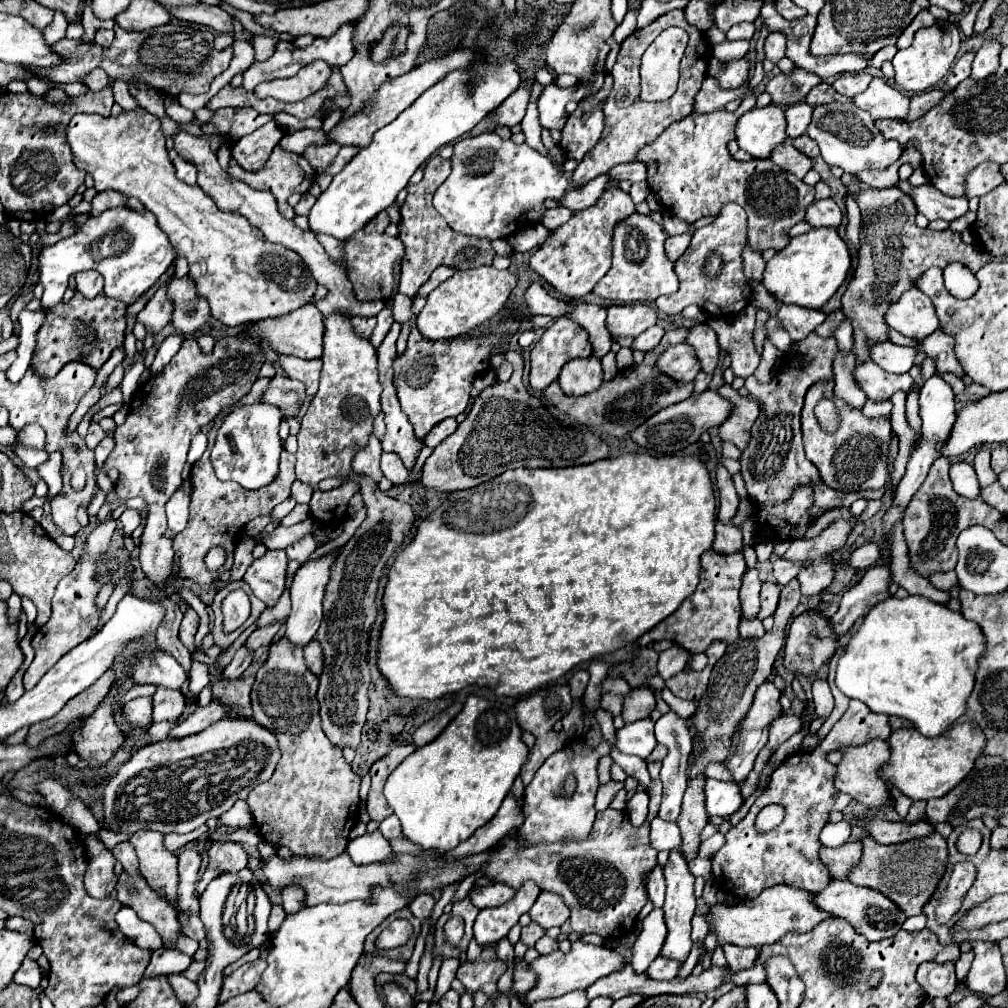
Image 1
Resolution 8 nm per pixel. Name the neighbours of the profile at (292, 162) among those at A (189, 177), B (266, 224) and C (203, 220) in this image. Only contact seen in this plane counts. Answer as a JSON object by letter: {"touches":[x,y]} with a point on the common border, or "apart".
{"A":"apart","B":{"touches":[261,189]},"C":"apart"}

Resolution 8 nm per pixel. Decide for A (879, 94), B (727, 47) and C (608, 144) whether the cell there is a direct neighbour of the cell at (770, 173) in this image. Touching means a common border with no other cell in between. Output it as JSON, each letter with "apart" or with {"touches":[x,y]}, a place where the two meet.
{"A":"apart","B":"apart","C":{"touches":[660,133]}}

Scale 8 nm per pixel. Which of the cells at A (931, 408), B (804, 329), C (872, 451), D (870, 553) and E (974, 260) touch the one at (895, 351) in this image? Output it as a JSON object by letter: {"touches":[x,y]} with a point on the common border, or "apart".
{"A":"apart","B":"apart","C":"apart","D":"apart","E":{"touches":[872,341]}}

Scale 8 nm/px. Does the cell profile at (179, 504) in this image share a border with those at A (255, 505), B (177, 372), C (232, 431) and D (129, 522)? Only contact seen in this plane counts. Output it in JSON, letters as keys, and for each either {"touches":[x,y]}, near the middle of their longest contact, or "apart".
{"A":{"touches":[187,518]},"B":{"touches":[166,505]},"C":"apart","D":"apart"}

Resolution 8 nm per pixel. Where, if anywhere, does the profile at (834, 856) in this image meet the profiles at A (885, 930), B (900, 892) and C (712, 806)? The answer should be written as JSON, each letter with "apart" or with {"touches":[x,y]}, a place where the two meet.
{"A":{"touches":[838,879]},"B":{"touches":[857,862]},"C":"apart"}

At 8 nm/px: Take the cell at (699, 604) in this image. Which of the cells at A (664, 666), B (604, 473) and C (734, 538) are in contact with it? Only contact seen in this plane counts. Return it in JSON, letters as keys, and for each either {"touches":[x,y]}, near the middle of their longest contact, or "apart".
{"A":{"touches":[682,646]},"B":{"touches":[683,602]},"C":{"touches":[724,553]}}

